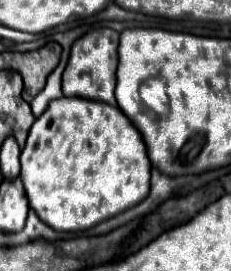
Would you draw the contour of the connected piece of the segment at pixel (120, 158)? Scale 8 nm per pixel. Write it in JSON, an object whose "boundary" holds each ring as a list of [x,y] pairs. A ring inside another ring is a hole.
{"boundary":[[[63,96],[53,100],[31,126],[25,150],[21,152],[21,180],[29,206],[37,212],[37,216],[41,216],[41,220],[45,220],[45,224],[59,232],[75,232],[87,230],[143,202],[151,190],[151,162],[141,134],[119,108]]]}

